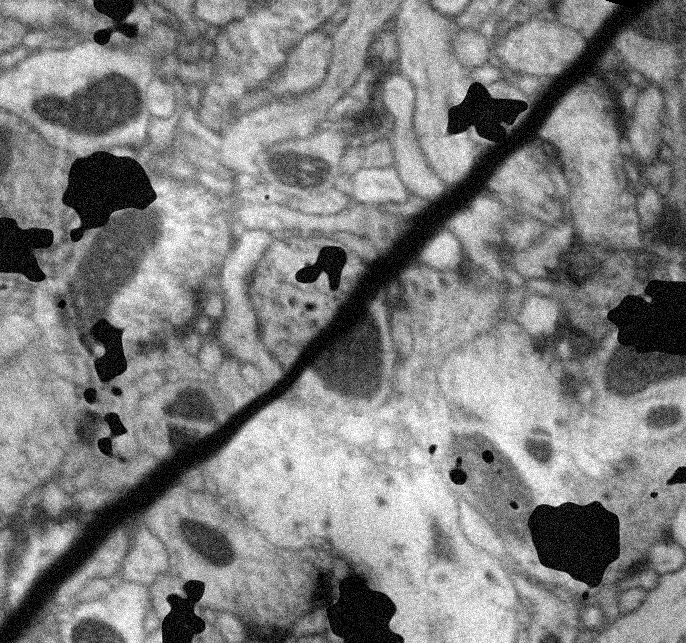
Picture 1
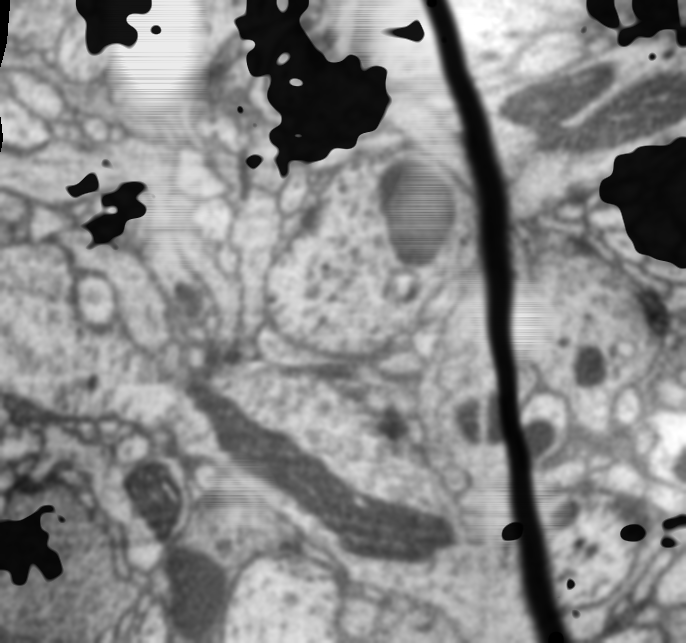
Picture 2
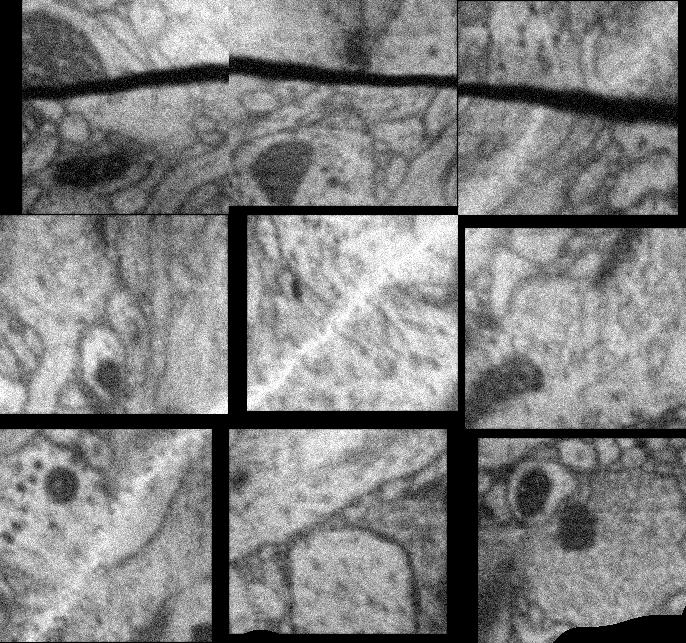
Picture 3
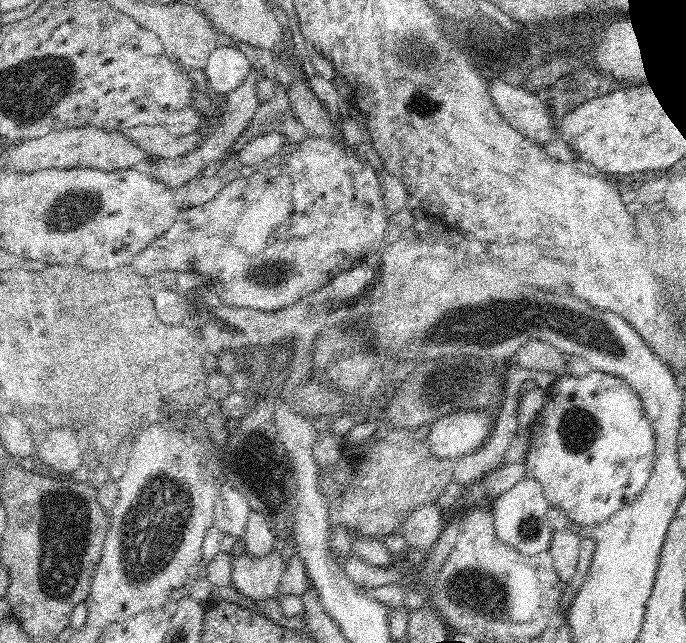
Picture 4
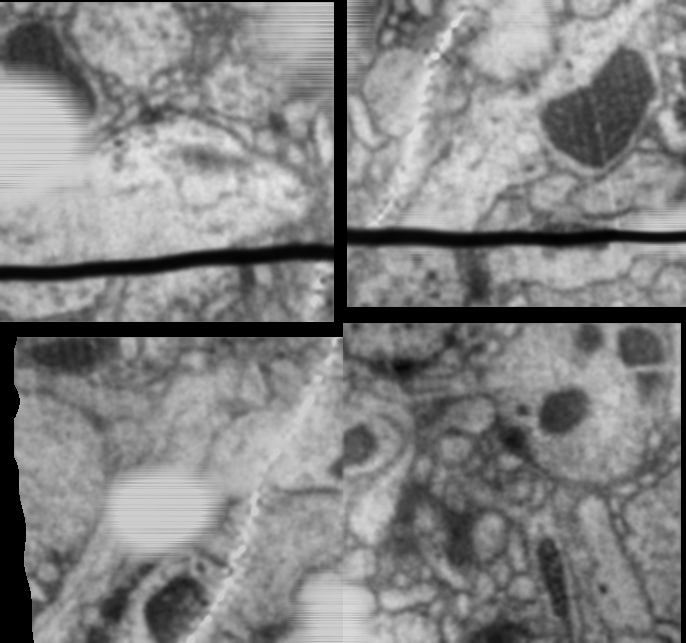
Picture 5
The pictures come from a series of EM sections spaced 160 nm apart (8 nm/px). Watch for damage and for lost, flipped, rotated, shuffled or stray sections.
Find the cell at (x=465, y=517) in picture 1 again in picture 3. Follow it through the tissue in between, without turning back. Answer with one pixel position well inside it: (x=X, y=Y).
(x=146, y=17)

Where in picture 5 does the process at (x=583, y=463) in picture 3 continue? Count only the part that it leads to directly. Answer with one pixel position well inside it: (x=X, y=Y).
(x=131, y=25)

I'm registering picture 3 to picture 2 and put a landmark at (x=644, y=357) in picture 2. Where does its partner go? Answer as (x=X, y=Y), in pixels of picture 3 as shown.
(x=9, y=296)

